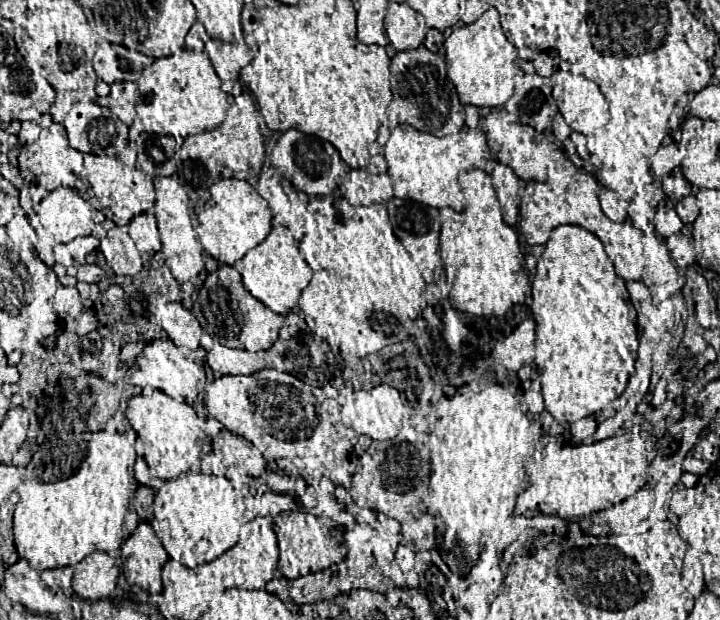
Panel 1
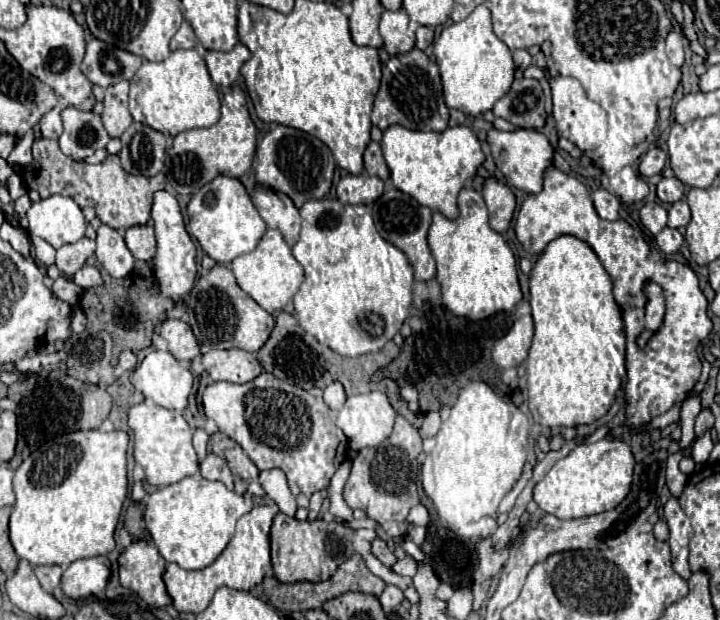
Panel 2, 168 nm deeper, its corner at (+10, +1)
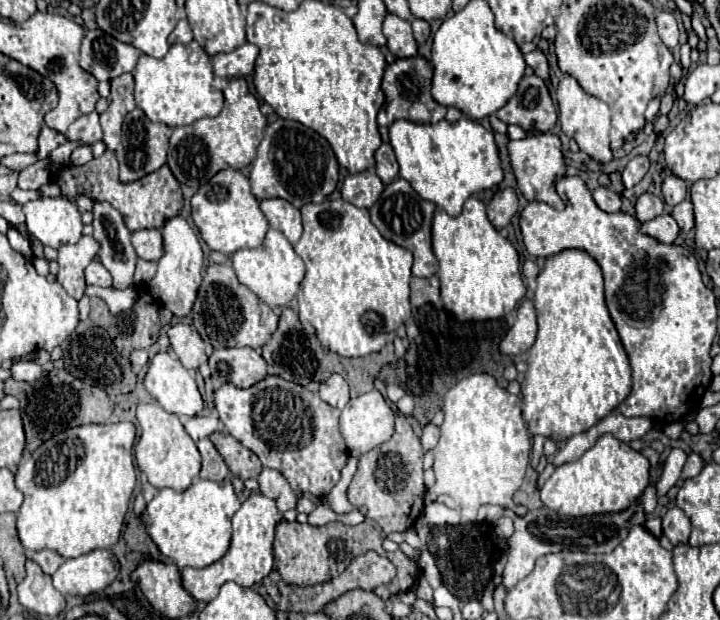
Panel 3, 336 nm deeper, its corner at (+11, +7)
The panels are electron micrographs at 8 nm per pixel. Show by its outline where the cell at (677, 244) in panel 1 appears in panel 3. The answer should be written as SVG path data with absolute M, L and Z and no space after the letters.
M663 213L657 219L651 219L649 223L643 223L641 231L645 235L655 237L657 241L661 241L665 245L671 245L677 239L677 235L679 235L679 227L677 227L675 219L669 213Z

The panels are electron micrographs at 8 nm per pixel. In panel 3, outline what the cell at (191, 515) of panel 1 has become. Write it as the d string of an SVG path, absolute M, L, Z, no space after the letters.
M195 479L189 489L159 489L157 495L147 503L145 529L155 541L159 551L169 557L179 569L181 567L207 567L219 561L231 541L231 517L241 507L239 497L233 491L229 479L207 481Z

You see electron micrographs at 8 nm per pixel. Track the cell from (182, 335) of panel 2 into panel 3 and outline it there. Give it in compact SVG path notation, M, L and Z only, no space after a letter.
M185 323L171 325L167 335L169 335L171 347L173 347L175 355L179 357L179 361L183 363L183 367L197 369L207 359L205 343L191 325L185 325Z

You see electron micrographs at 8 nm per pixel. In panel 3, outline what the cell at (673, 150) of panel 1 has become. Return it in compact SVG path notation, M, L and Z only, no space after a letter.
M637 155L629 161L629 165L623 169L623 185L631 189L635 183L643 179L643 175L649 171L649 157L647 155Z

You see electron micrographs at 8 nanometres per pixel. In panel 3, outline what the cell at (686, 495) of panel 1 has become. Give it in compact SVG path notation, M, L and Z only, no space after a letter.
M671 507L663 517L663 533L669 537L669 541L673 545L687 543L687 539L691 535L689 517L679 507Z

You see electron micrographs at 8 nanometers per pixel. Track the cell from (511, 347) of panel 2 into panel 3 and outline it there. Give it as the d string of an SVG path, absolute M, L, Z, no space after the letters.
M525 299L519 309L517 309L517 317L515 317L515 325L509 329L509 333L505 335L505 339L499 345L499 351L503 355L515 357L525 353L537 335L537 319L535 319L535 309L533 309L533 301Z

